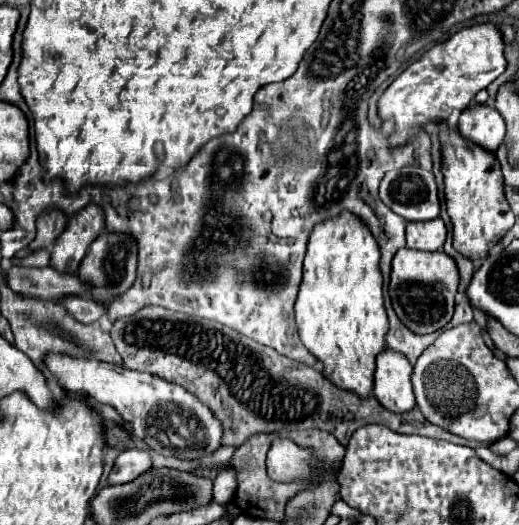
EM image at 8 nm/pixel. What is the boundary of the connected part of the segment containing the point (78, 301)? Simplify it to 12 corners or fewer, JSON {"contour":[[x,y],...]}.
{"contour":[[67,296],[61,306],[81,324],[105,314],[105,306],[85,296]]}

